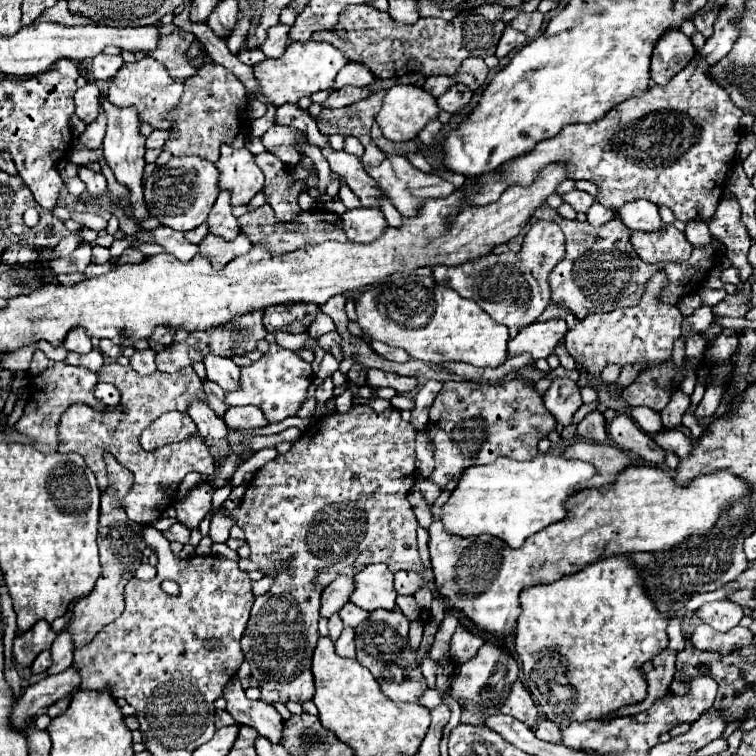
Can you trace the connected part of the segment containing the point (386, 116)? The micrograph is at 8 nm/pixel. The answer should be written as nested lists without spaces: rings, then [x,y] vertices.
[[[395,84],[385,92],[375,122],[389,140],[413,140],[419,130],[439,114],[437,102],[421,86]]]

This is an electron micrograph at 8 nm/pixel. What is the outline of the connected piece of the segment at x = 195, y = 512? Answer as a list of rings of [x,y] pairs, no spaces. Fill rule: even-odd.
[[[201,484],[189,490],[189,494],[175,504],[177,522],[187,526],[189,530],[195,530],[211,510],[211,496],[211,490],[207,490],[207,486]]]

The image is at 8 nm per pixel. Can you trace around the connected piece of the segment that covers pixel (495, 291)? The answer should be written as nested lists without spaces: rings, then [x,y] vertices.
[[[535,222],[525,236],[519,252],[489,254],[463,266],[433,268],[435,282],[457,290],[465,298],[473,298],[495,322],[507,328],[525,328],[535,322],[551,302],[549,274],[557,262],[565,258],[565,236],[555,222]]]

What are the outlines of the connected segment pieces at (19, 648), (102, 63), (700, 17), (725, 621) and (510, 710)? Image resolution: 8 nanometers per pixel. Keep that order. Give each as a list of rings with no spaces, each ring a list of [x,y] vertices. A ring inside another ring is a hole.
[[[37,622],[23,636],[15,638],[15,644],[13,644],[15,662],[21,666],[31,666],[33,660],[39,656],[39,652],[51,648],[55,636],[57,634],[51,630],[51,626],[47,622]],[[35,632],[39,632],[39,636],[35,636]]]
[[[99,54],[91,62],[91,72],[93,72],[95,80],[109,80],[119,72],[121,66],[123,66],[123,58],[121,56]]]
[[[701,10],[701,12],[697,12],[697,14],[693,16],[693,22],[695,22],[697,30],[699,30],[705,38],[709,38],[709,36],[713,34],[713,24],[715,24],[717,16],[719,16],[719,10],[707,10],[707,12]]]
[[[717,600],[703,604],[697,610],[697,616],[711,628],[719,632],[727,632],[739,624],[739,620],[745,616],[745,608],[733,600]]]
[[[517,680],[507,702],[497,710],[501,714],[509,714],[517,720],[521,720],[525,726],[535,728],[539,722],[539,706],[535,704],[535,700],[531,698],[531,694],[523,688],[523,684]]]

